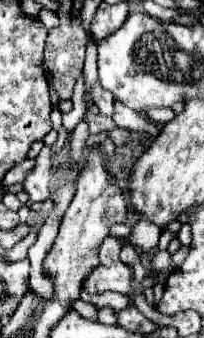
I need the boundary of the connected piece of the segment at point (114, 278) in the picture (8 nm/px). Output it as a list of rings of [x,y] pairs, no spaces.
[[[104,238],[100,246],[100,266],[84,280],[84,290],[88,294],[120,292],[132,296],[132,270],[118,258],[123,244],[124,238]]]

